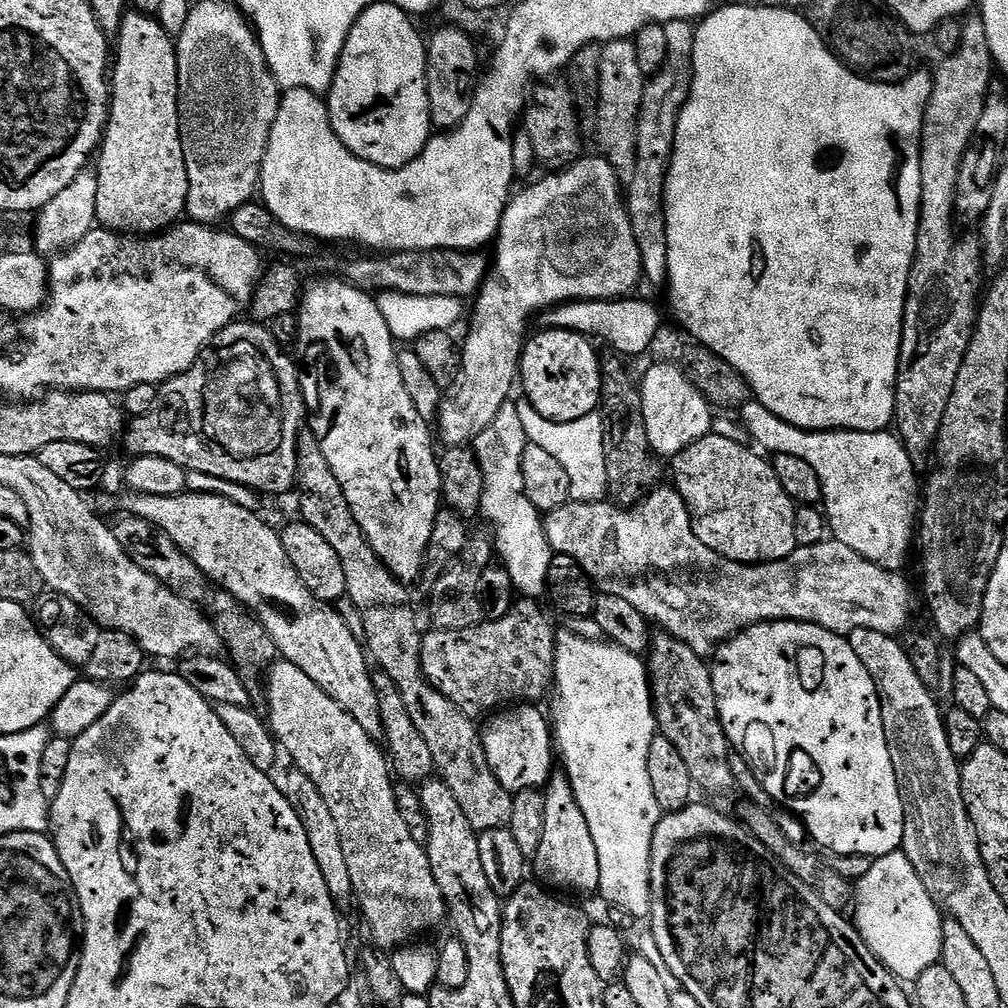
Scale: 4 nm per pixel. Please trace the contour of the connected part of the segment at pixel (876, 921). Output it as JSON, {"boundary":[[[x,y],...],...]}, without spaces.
{"boundary":[[[897,850],[885,856],[877,856],[869,864],[872,865],[865,870],[864,877],[860,881],[857,879],[854,884],[854,923],[869,950],[897,980],[914,982],[922,974],[922,970],[926,970],[940,959],[944,929],[941,905],[934,898],[930,898],[926,886],[922,886],[922,878],[918,878],[910,858],[906,858],[903,851]]]}

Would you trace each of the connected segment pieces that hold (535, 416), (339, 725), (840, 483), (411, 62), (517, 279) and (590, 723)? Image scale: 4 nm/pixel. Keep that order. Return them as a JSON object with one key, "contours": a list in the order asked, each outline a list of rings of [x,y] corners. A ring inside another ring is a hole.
{"contours":[[[[521,399],[516,404],[518,422],[522,422],[522,430],[526,430],[531,443],[542,446],[549,454],[554,454],[562,466],[566,466],[566,475],[570,478],[570,494],[577,504],[599,504],[608,496],[606,482],[606,450],[604,449],[604,433],[606,425],[603,415],[593,414],[586,418],[578,418],[574,422],[559,424],[550,418],[542,418],[538,410],[528,400]]],[[[277,659],[266,673],[267,680],[266,723],[272,729],[277,745],[288,751],[289,758],[293,760],[291,763],[301,768],[314,786],[318,786],[322,798],[326,798],[326,806],[330,806],[330,814],[342,837],[354,900],[364,911],[364,920],[372,931],[374,944],[385,950],[396,950],[415,941],[415,936],[438,927],[443,920],[445,923],[448,907],[442,898],[442,890],[438,890],[438,882],[434,882],[425,845],[414,842],[410,826],[406,826],[406,822],[402,822],[402,814],[398,814],[394,773],[385,749],[377,740],[370,738],[370,734],[366,734],[354,717],[338,706],[330,694],[326,694],[326,690],[319,688],[314,678],[306,678],[306,674],[288,660]]],[[[755,398],[749,399],[739,409],[738,416],[744,419],[745,429],[732,420],[716,418],[712,422],[712,432],[739,444],[749,443],[749,432],[765,453],[781,452],[803,458],[814,469],[814,474],[818,474],[818,482],[822,482],[822,511],[831,535],[838,542],[850,546],[850,550],[862,554],[862,558],[886,570],[900,572],[903,569],[908,551],[911,548],[913,551],[914,537],[918,532],[922,484],[916,481],[918,469],[912,464],[899,435],[888,430],[805,432],[798,426],[782,422],[778,414],[770,414],[770,410],[766,410],[766,406],[759,404]]],[[[377,2],[377,4],[365,10],[354,22],[354,26],[346,38],[344,49],[340,55],[340,61],[336,67],[336,73],[332,79],[332,87],[326,93],[330,122],[334,126],[338,138],[358,158],[362,158],[371,164],[377,164],[380,168],[397,169],[406,167],[414,158],[418,158],[422,154],[422,150],[434,135],[432,115],[430,114],[430,98],[428,97],[428,50],[425,37],[420,37],[420,32],[412,25],[412,20],[413,17],[409,13],[404,12],[390,2]]],[[[599,154],[585,155],[576,164],[571,164],[568,168],[557,171],[555,174],[548,174],[545,180],[540,180],[537,184],[529,186],[525,192],[517,191],[515,195],[508,201],[508,205],[504,208],[504,213],[500,219],[500,230],[496,234],[494,241],[494,249],[496,248],[496,260],[491,265],[488,273],[488,279],[484,285],[480,287],[480,291],[474,297],[476,309],[472,312],[472,333],[465,340],[462,340],[462,371],[460,379],[455,385],[456,393],[453,396],[445,395],[440,402],[440,414],[438,417],[438,425],[440,424],[440,436],[448,446],[468,446],[475,441],[476,437],[482,434],[482,430],[486,430],[486,426],[490,426],[496,421],[498,410],[502,410],[504,404],[509,403],[512,387],[517,387],[518,373],[520,371],[520,353],[522,351],[522,339],[520,336],[527,337],[528,323],[531,322],[532,316],[539,317],[548,311],[549,308],[555,308],[558,304],[566,304],[569,302],[577,302],[576,300],[584,300],[583,302],[611,302],[621,298],[628,298],[633,295],[632,292],[644,280],[644,267],[642,266],[642,254],[638,248],[638,238],[634,236],[634,226],[632,225],[632,215],[628,212],[625,193],[622,191],[622,181],[614,170],[614,166],[610,166],[610,162],[605,156]]],[[[564,628],[556,634],[554,696],[555,692],[556,705],[551,712],[554,717],[554,744],[559,759],[560,756],[564,759],[563,771],[572,784],[578,806],[586,816],[598,852],[598,866],[601,870],[599,895],[604,895],[611,907],[620,908],[633,918],[651,917],[650,858],[654,830],[662,813],[658,798],[654,798],[654,790],[650,787],[650,770],[646,770],[650,742],[654,742],[658,735],[647,663],[607,639],[582,638]]]]}

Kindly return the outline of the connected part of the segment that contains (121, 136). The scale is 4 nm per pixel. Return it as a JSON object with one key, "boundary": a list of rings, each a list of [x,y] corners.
{"boundary":[[[129,10],[128,13],[122,18],[120,23],[120,31],[118,37],[114,42],[114,67],[110,72],[110,107],[108,109],[108,127],[104,129],[104,139],[98,149],[98,161],[100,165],[94,168],[96,177],[98,178],[98,206],[96,207],[96,219],[101,229],[109,232],[118,232],[121,234],[159,234],[175,225],[177,221],[185,215],[188,207],[188,171],[186,170],[186,158],[182,154],[182,138],[180,137],[180,123],[178,122],[178,58],[176,57],[176,40],[173,37],[168,37],[168,32],[159,24],[159,19],[156,16],[148,16],[145,12],[138,12]]]}

